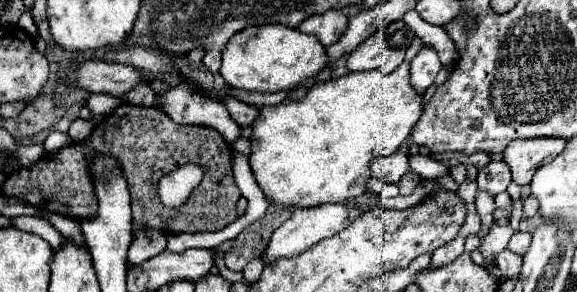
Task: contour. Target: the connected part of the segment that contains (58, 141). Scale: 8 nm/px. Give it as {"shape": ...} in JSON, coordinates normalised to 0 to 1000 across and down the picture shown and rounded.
{"shape":[[[88,452],[81,466],[81,479],[75,486],[75,500],[78,500],[81,521],[95,521],[95,514],[123,500],[123,493],[127,493],[127,479],[120,473],[120,459],[109,459],[109,452]]]}

